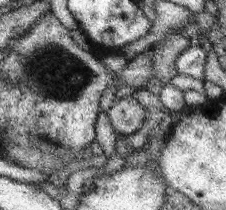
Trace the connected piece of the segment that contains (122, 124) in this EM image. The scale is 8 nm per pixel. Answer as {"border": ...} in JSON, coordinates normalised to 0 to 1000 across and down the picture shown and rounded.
{"border":[[[553,452],[509,476],[469,548],[522,638],[575,643],[624,610],[642,571],[642,514],[588,452]]]}

